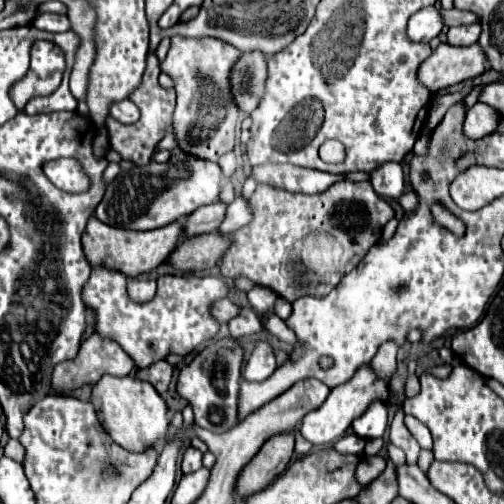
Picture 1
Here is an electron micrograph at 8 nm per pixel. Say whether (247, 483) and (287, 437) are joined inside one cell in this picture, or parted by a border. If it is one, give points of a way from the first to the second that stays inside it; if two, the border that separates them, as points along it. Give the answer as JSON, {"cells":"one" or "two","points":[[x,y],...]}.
{"cells":"one","points":[[270,466]]}

